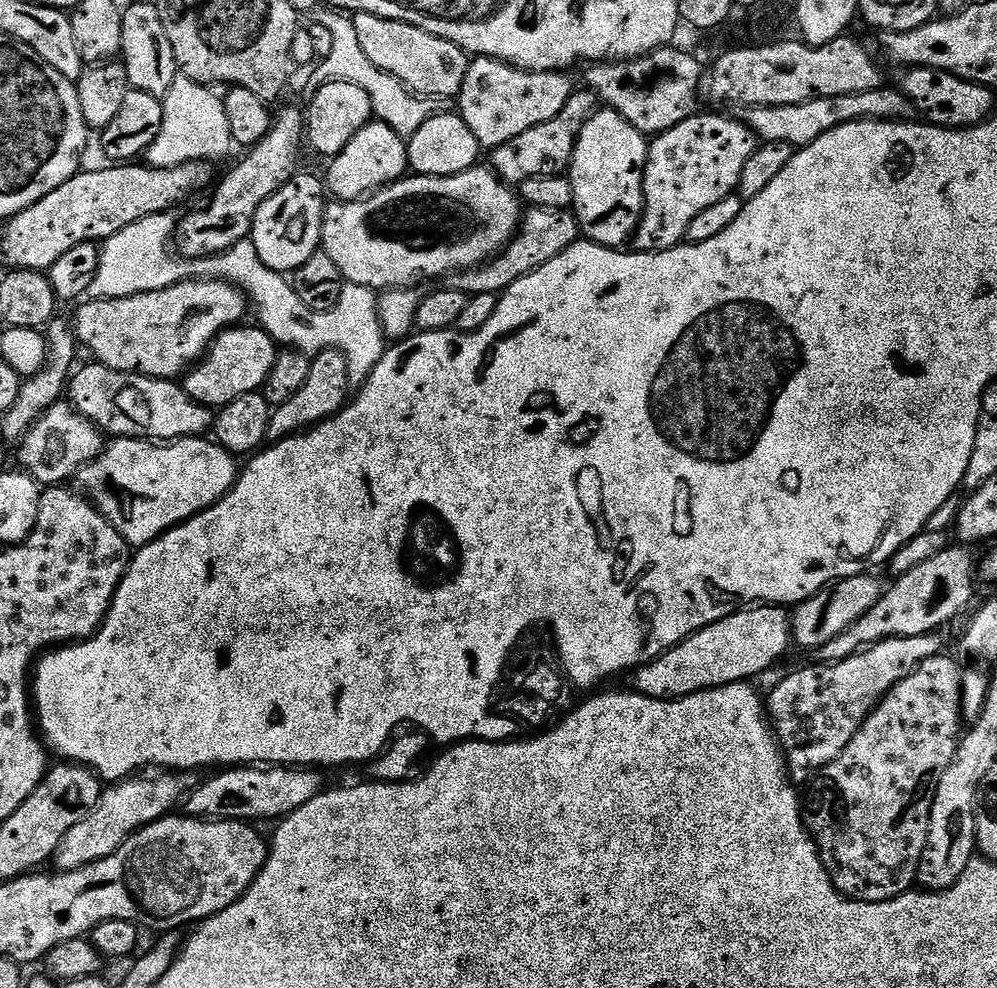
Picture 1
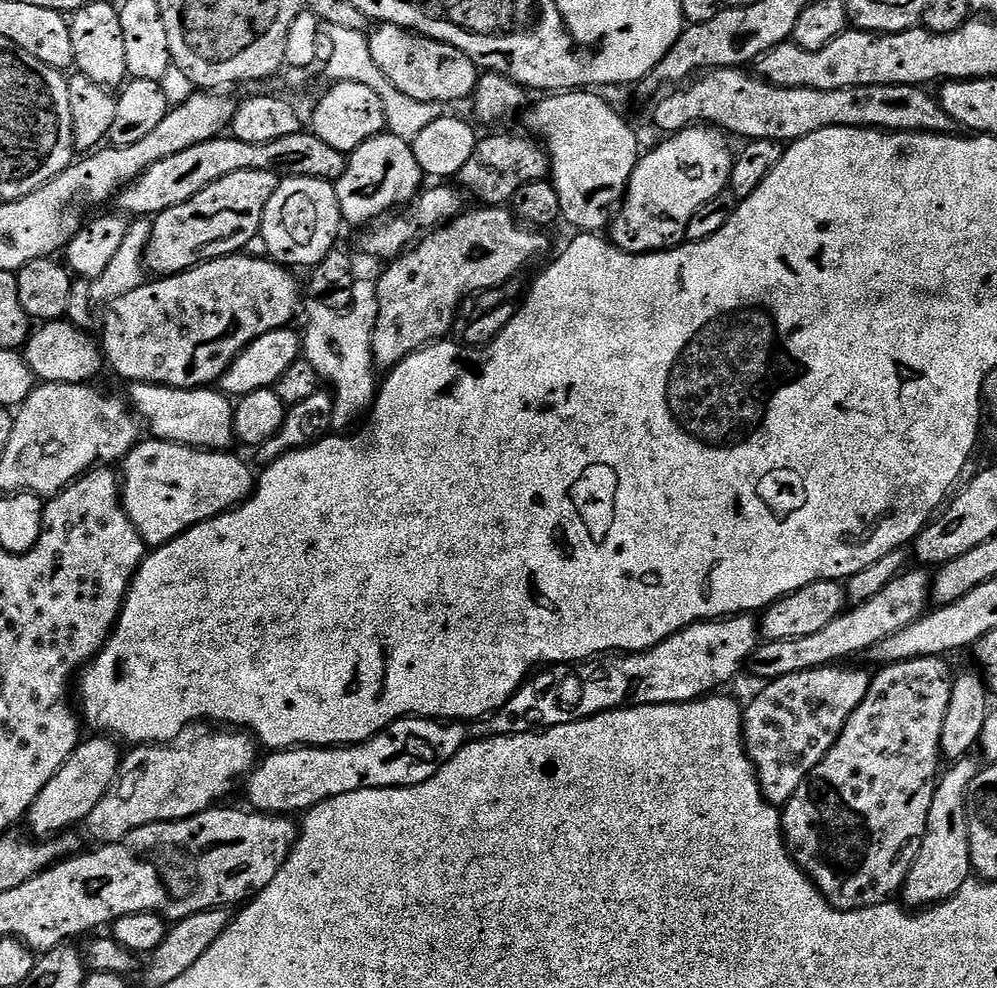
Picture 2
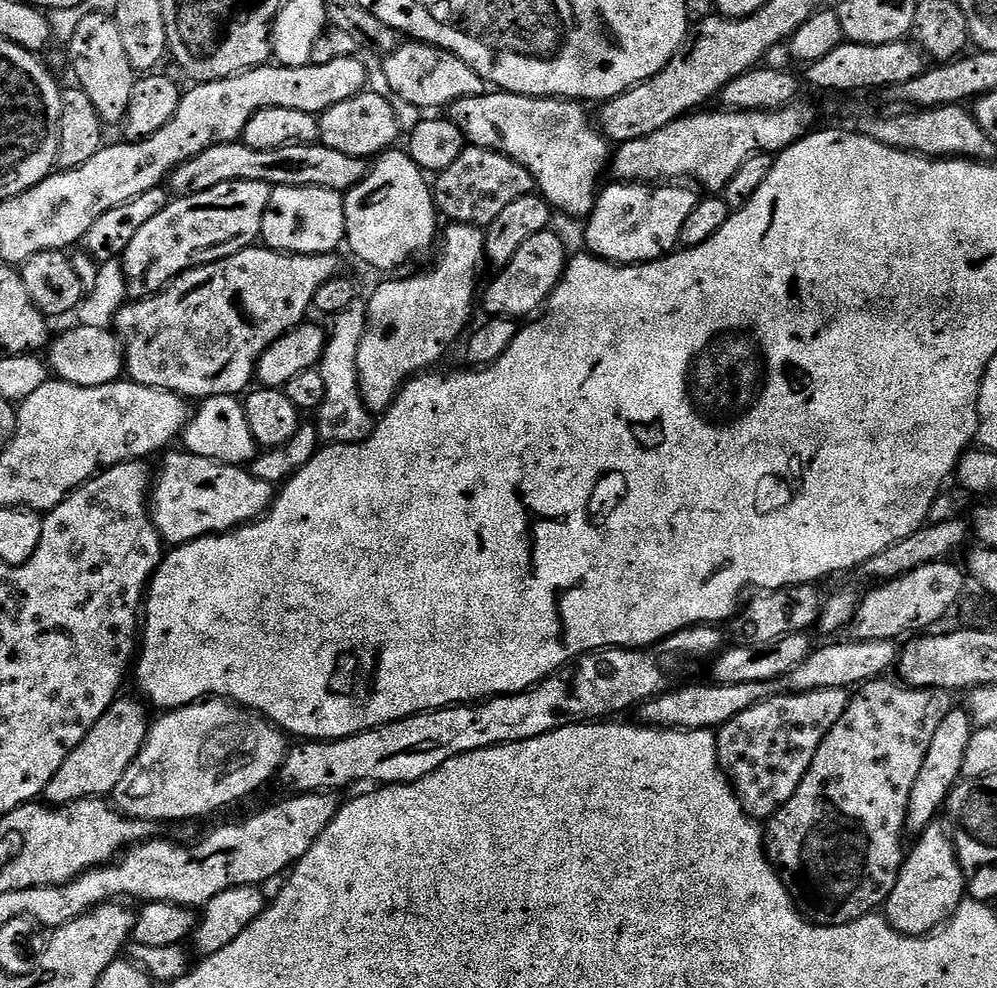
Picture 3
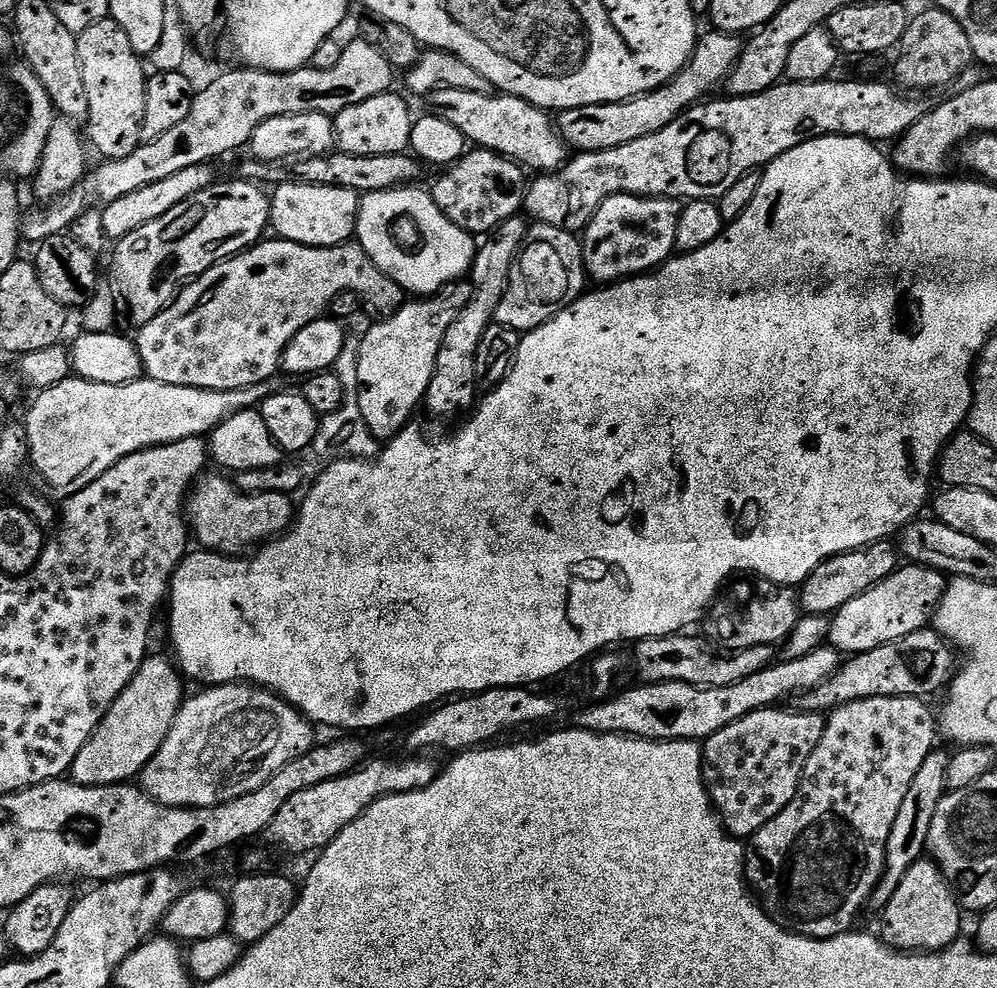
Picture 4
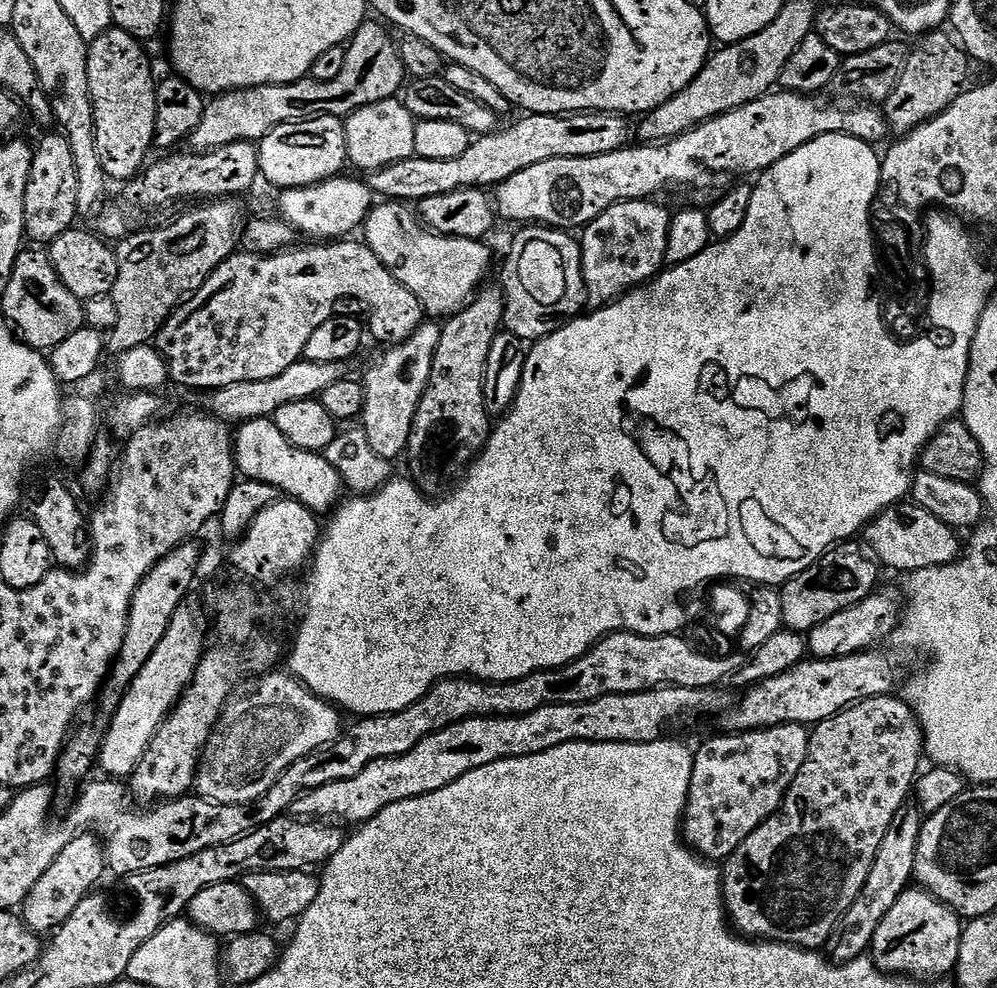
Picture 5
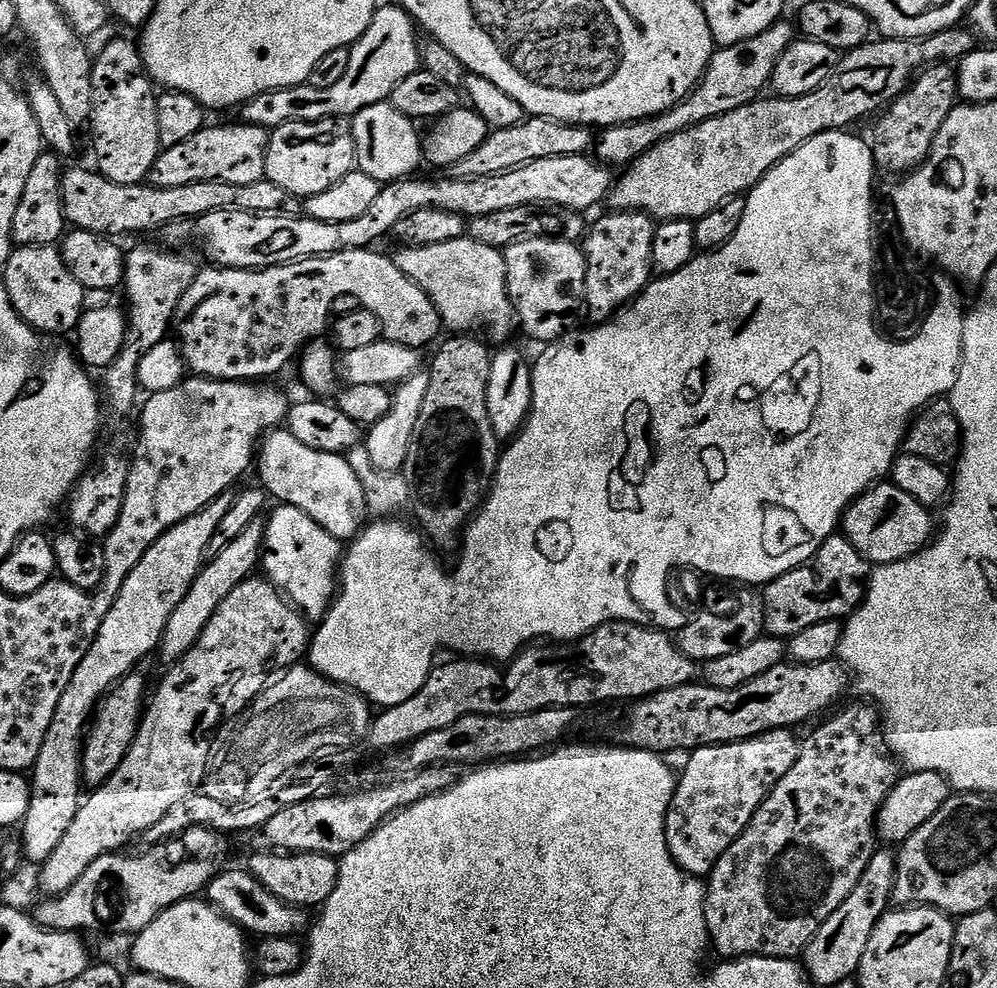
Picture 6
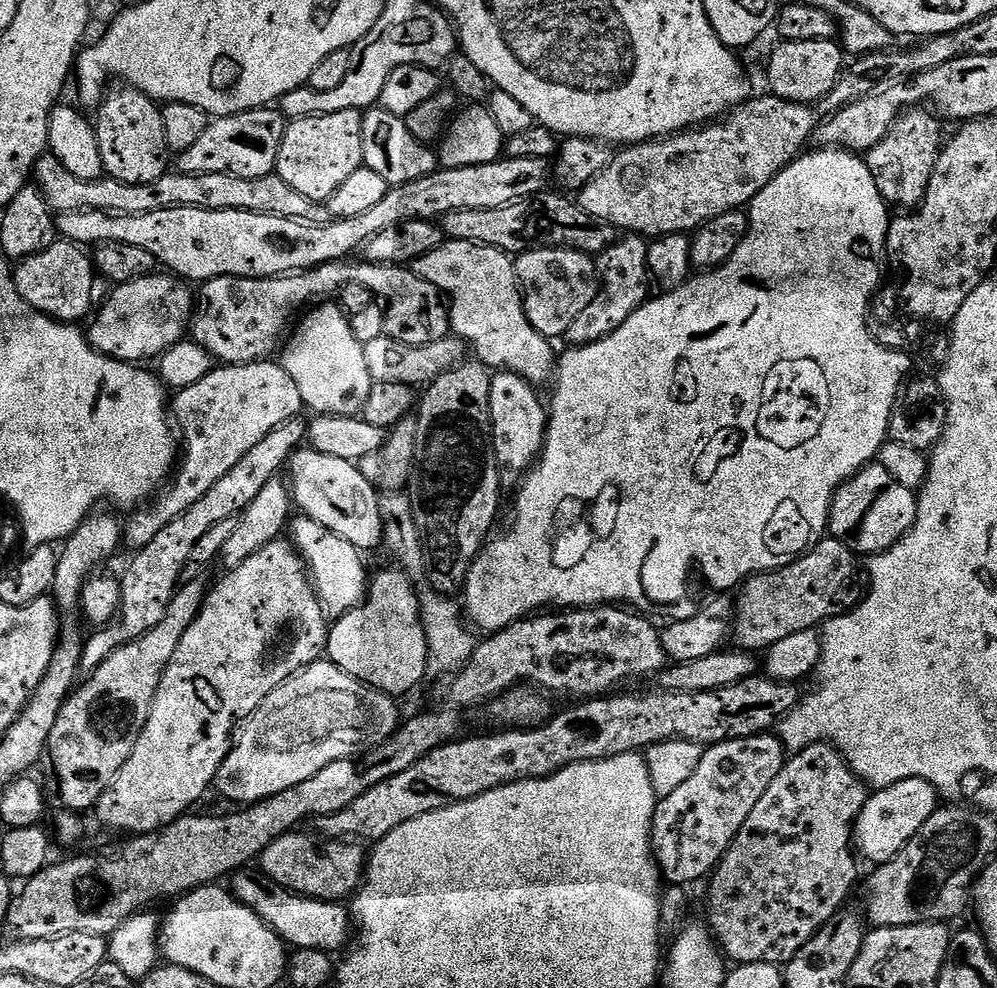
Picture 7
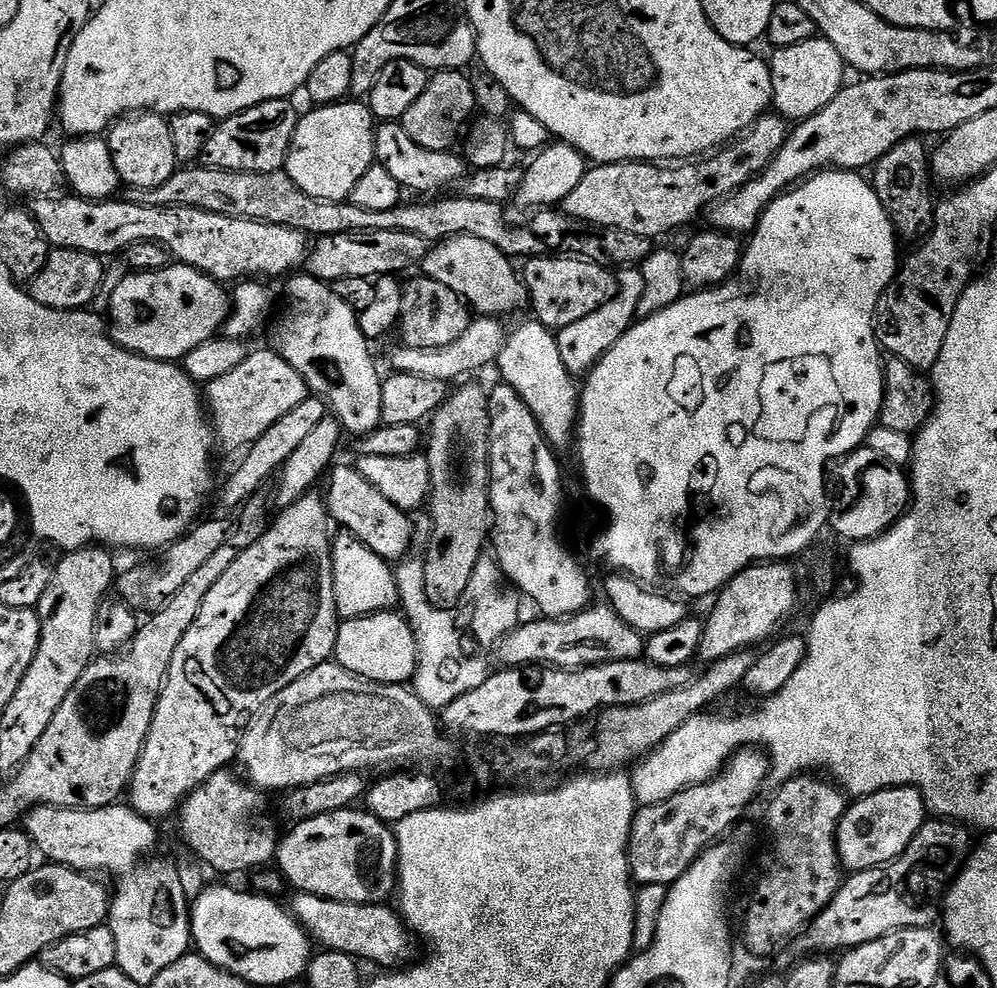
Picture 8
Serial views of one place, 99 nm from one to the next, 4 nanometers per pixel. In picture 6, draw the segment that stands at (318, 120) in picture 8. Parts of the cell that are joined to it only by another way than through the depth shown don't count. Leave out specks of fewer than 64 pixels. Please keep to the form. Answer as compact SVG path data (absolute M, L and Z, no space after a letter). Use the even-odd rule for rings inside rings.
M329 118L318 122L288 122L280 128L271 129L266 150L266 170L264 175L274 186L282 186L291 196L307 198L314 194L322 194L322 190L330 190L334 182L342 182L346 174L356 168L356 151L352 126L347 119Z

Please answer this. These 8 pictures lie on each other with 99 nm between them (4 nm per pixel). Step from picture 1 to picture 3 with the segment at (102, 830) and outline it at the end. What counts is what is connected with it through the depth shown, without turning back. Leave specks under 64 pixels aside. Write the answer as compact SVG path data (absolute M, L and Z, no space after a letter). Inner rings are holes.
M205 698L194 704L187 704L185 708L173 708L165 711L160 721L153 723L148 730L148 737L130 770L122 774L122 782L118 782L114 793L115 807L119 808L126 816L132 816L135 820L150 820L161 822L160 820L196 820L199 816L208 816L211 812L216 812L219 808L224 808L227 804L236 804L239 800L247 798L251 792L256 792L268 779L275 777L284 764L284 759L288 757L290 740L280 728L278 728L267 717L253 712L250 708L245 708L235 702L229 702L224 698Z

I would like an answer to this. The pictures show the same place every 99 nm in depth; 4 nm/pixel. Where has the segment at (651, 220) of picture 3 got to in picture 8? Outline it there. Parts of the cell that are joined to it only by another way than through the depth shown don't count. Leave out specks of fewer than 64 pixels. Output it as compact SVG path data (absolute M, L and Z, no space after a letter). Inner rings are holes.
M639 267L619 269L614 280L618 287L605 304L594 310L594 314L586 314L582 322L574 322L555 333L558 351L562 354L562 363L574 378L587 377L598 361L608 353L610 346L614 346L614 342L618 342L618 338L622 338L622 334L626 334L638 319L642 290L645 289Z

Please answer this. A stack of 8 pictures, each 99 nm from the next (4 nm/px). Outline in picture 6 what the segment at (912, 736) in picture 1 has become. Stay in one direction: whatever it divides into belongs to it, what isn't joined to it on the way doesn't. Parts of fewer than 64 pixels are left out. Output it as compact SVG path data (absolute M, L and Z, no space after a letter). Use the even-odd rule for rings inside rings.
M871 703L852 704L849 708L841 710L837 716L829 715L825 724L817 723L812 733L808 737L803 737L800 746L800 757L794 766L774 786L772 793L765 798L762 806L754 814L754 818L746 826L746 830L718 858L714 866L712 875L707 877L706 891L704 894L704 909L706 910L706 926L708 927L708 939L711 947L721 952L724 958L739 958L741 956L765 956L775 960L786 960L796 958L803 953L811 939L818 934L818 930L823 923L846 901L854 886L858 885L858 880L866 870L867 864L878 849L878 837L876 835L876 815L880 813L882 802L890 794L890 790L900 779L902 772L897 761L891 755L886 754L885 745L881 740L882 716Z

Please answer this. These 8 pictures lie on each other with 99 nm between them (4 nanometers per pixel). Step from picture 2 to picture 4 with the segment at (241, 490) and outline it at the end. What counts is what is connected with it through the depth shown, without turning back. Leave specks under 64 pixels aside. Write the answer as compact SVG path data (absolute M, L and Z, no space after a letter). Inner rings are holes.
M205 475L186 500L186 519L201 549L221 554L240 554L243 548L263 545L288 531L294 523L294 500L286 492L245 494L231 479Z

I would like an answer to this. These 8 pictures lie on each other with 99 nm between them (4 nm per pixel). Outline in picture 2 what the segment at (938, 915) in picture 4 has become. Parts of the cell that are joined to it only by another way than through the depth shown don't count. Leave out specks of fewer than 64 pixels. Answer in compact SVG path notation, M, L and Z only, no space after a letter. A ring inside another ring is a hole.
M967 756L948 769L937 781L934 801L930 806L930 816L932 820L958 818L958 824L930 822L926 826L926 834L922 838L922 850L918 850L918 858L914 858L914 866L902 889L902 897L904 896L905 900L903 903L912 910L923 910L952 899L958 894L958 890L962 890L964 884L969 883L974 872L968 829L968 795L969 786L977 777L980 764L979 761L978 763L974 761L973 757Z

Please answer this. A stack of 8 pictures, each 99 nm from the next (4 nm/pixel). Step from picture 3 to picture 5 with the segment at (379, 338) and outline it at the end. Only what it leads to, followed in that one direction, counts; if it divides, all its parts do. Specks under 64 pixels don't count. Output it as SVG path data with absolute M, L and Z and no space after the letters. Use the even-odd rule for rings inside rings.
M436 322L421 324L418 330L414 330L414 334L410 334L410 338L406 338L400 344L385 347L381 351L384 353L369 366L368 373L362 376L362 427L366 438L370 438L370 446L382 458L396 462L399 461L399 456L401 459L407 453L416 411L430 382L430 370L434 354L438 350L440 330L441 325Z

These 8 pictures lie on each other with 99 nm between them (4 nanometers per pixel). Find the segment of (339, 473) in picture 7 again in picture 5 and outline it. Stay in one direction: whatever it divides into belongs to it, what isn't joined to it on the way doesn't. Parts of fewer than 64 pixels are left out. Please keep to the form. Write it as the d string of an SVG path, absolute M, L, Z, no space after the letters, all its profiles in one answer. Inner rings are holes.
M275 419L243 421L234 432L234 451L236 466L243 479L266 482L287 499L296 500L314 513L331 513L341 499L342 481L338 470L330 466L323 454L307 452L286 442L282 430L278 430Z

